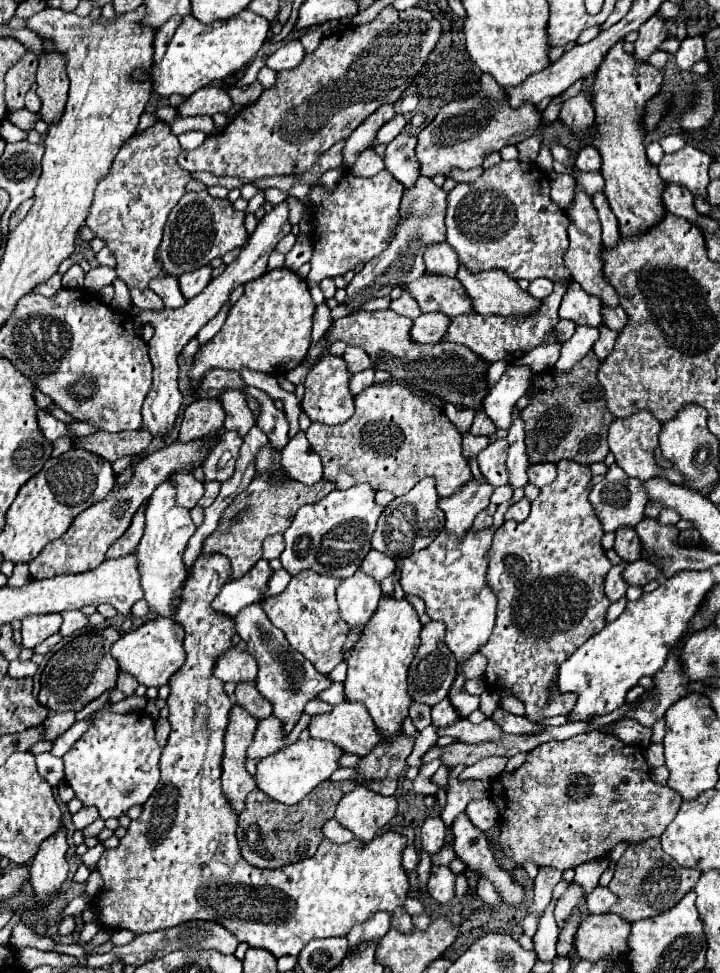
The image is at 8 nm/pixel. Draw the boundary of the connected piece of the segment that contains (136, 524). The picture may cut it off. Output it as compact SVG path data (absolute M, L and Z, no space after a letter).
M141 507L135 513L129 529L115 541L115 545L109 547L105 559L117 559L117 557L123 557L123 555L133 553L137 549L137 545L139 545L139 539L143 537L143 527L145 527L145 509Z

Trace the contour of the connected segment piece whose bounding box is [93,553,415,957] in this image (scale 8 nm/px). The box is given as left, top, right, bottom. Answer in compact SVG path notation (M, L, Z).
M201 553L193 563L189 579L183 587L175 621L185 629L187 661L169 681L171 695L167 699L167 707L171 733L159 761L159 787L143 805L141 815L129 823L127 835L121 839L119 847L107 849L97 863L97 871L105 881L103 893L97 893L93 901L95 909L99 911L99 921L111 931L131 929L135 933L169 929L193 919L217 921L223 927L229 927L229 931L233 931L239 941L247 941L251 947L267 949L275 957L299 955L311 939L347 937L355 925L365 923L379 911L391 915L391 929L409 933L415 929L415 925L403 907L405 899L409 897L409 877L401 865L401 855L407 847L407 837L401 833L387 831L369 843L351 839L345 845L323 839L311 859L279 869L253 867L245 863L239 853L239 843L235 837L237 815L221 791L221 759L225 749L223 739L233 703L225 693L223 681L213 675L217 659L233 649L233 635L237 633L235 619L221 615L211 607L221 587L231 581L229 563L231 561L225 555Z

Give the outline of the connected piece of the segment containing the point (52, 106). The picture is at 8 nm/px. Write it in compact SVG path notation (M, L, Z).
M45 41L45 49L49 55L39 59L37 69L37 95L41 97L39 115L47 125L53 125L63 117L69 79L65 75L65 59L53 51L49 41Z

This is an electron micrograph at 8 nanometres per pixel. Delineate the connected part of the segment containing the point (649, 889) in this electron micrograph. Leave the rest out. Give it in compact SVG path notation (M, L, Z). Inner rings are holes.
M651 837L643 843L629 845L625 855L617 861L615 875L609 883L609 889L619 897L617 907L613 907L611 913L617 913L623 919L629 919L631 923L639 921L639 919L655 917L655 915L675 907L679 903L679 899L697 885L699 877L701 877L701 871L685 869L675 859L669 859L669 855L665 855L661 851L657 837Z

